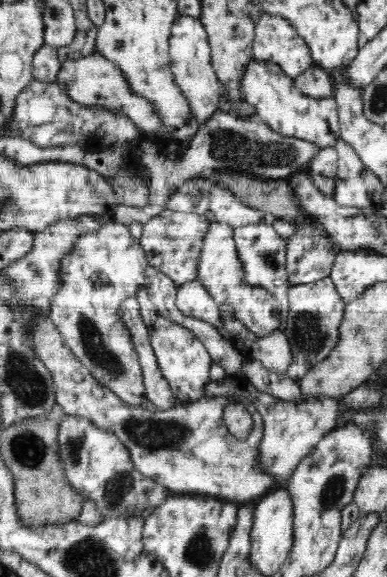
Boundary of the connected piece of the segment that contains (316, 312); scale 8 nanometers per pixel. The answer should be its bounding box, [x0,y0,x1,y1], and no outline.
[285,277,346,380]

